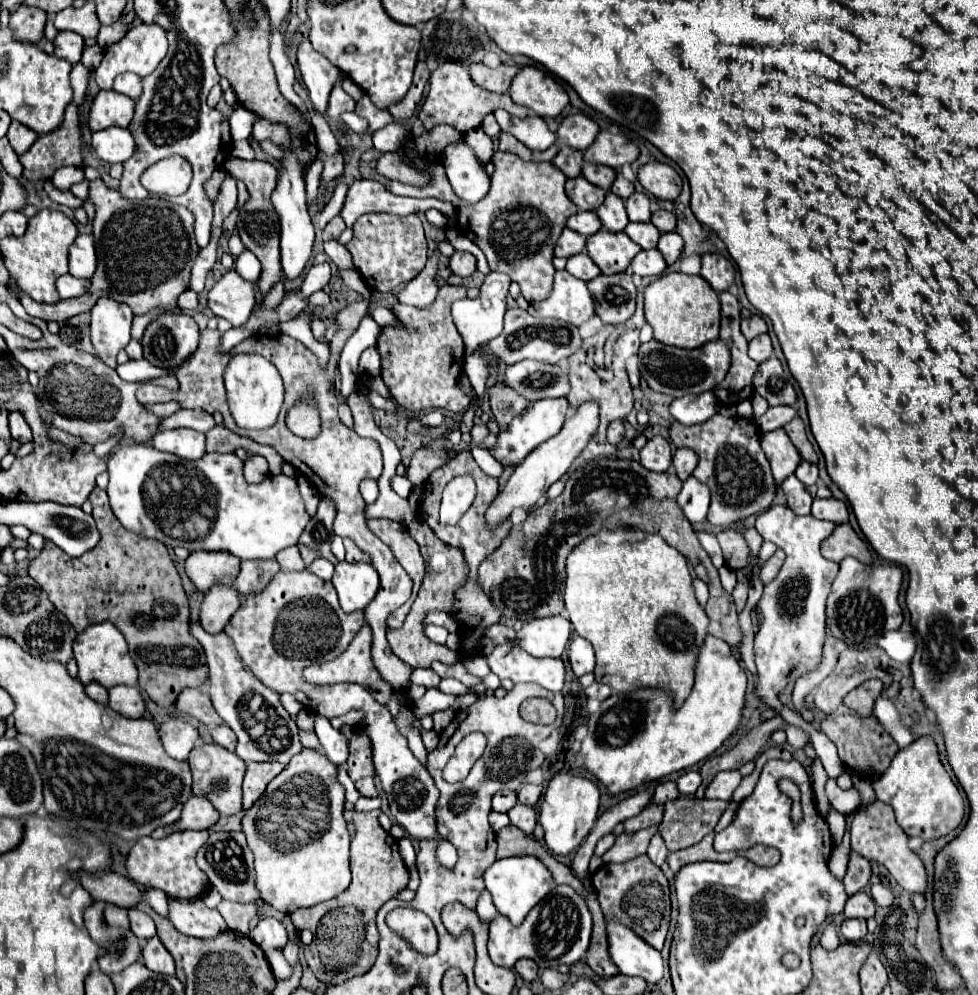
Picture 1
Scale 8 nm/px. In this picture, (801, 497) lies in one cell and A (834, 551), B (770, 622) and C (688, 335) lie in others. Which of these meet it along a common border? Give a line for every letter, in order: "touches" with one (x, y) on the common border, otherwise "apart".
A: apart
B: touches (796, 513)
C: apart

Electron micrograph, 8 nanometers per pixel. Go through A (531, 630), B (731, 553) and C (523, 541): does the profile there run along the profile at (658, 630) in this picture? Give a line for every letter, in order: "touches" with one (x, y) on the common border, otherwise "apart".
A: touches (570, 622)
B: apart
C: touches (614, 527)

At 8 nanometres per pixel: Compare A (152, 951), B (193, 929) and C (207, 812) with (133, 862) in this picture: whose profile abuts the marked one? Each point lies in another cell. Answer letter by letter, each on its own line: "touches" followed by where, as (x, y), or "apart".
A: apart
B: touches (185, 899)
C: touches (179, 831)

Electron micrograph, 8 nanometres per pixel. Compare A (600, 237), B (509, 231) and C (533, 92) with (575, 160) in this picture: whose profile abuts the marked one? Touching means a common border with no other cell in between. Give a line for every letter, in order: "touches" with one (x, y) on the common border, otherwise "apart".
A: apart
B: touches (559, 169)
C: apart

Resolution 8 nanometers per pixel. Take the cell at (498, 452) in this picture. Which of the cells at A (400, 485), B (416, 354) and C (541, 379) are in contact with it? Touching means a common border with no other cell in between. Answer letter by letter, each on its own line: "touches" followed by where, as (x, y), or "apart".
A: apart
B: apart
C: touches (547, 397)

